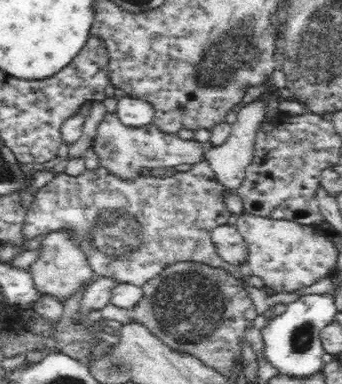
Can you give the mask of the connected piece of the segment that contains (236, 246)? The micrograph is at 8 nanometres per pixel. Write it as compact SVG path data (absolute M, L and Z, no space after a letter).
M223 224L210 231L215 249L224 261L238 266L244 264L246 245L239 230L234 225Z

